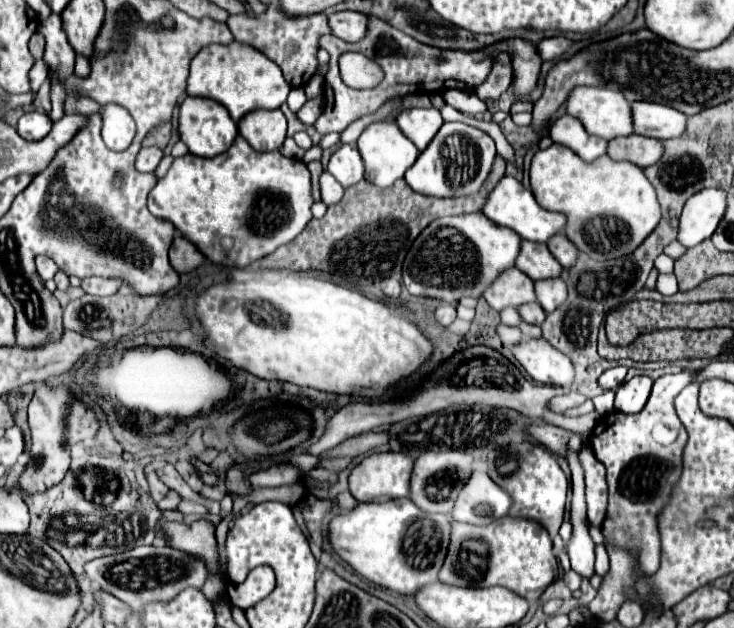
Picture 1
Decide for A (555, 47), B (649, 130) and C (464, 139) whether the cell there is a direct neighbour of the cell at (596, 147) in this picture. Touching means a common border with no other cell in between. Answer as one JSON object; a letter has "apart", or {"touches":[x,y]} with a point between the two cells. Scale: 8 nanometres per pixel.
{"A":"apart","B":"apart","C":"apart"}

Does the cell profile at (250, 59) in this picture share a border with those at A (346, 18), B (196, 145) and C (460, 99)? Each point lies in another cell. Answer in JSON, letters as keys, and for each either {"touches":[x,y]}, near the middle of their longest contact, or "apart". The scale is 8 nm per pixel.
{"A":"apart","B":{"touches":[217,102]},"C":"apart"}

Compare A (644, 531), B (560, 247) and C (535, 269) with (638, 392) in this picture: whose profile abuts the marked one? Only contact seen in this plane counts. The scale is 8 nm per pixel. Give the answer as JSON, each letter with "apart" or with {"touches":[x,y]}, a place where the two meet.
{"A":{"touches":[641,409]},"B":"apart","C":"apart"}

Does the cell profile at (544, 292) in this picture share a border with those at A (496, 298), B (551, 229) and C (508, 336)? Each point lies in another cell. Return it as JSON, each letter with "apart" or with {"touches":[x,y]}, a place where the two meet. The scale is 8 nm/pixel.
{"A":{"touches":[535,292]},"B":"apart","C":"apart"}

